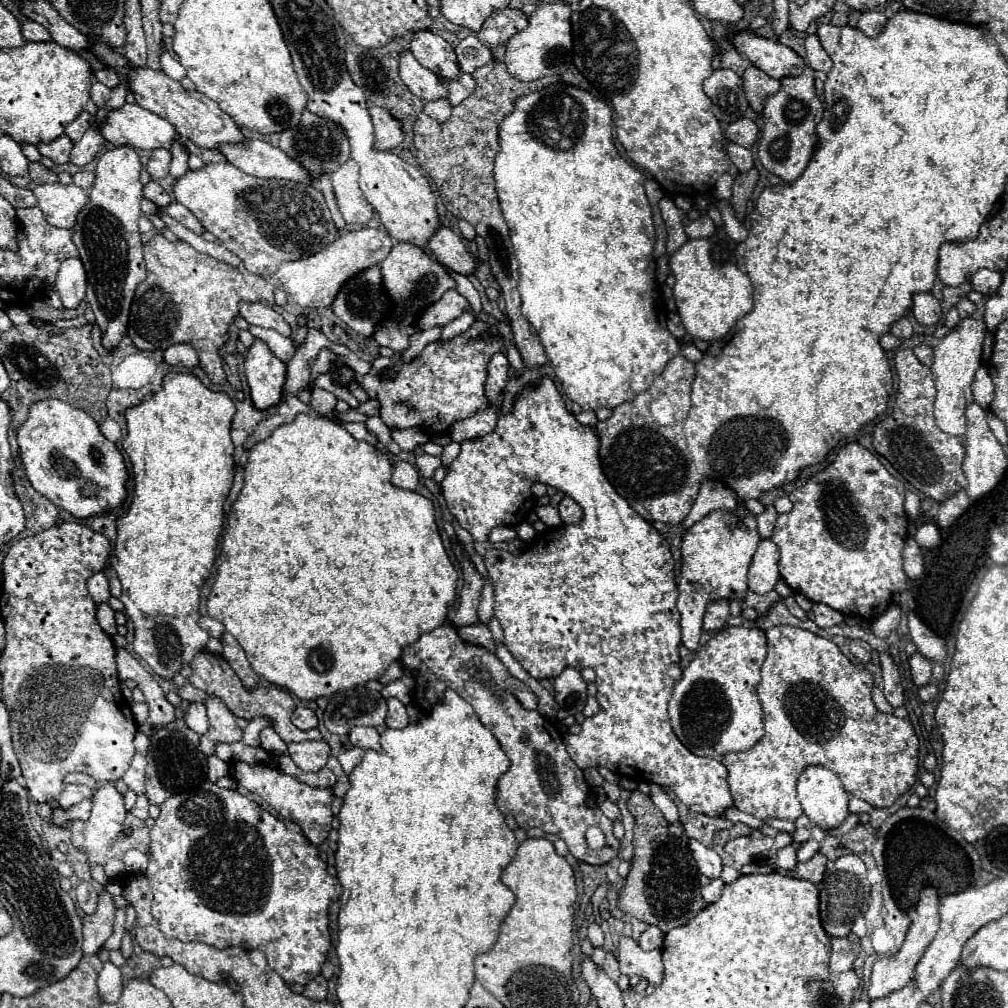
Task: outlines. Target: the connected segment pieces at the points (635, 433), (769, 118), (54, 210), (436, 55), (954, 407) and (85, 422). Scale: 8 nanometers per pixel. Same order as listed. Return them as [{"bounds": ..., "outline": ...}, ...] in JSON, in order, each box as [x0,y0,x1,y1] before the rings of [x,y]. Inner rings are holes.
[{"bounds":[596,355,700,523],"outline":[[[674,355],[646,391],[618,405],[612,417],[596,425],[602,441],[600,457],[608,481],[622,497],[632,501],[632,509],[646,521],[682,523],[700,491],[700,475],[694,469],[694,459],[686,447],[682,429],[682,421],[692,407],[692,379],[696,379],[696,363],[684,355]]]},{"bounds":[758,69,824,183],"outline":[[[806,69],[798,77],[784,77],[782,89],[772,95],[764,109],[764,129],[758,139],[758,159],[766,171],[778,175],[786,183],[794,183],[808,165],[808,159],[816,145],[816,125],[824,115],[824,107],[814,91],[812,69]]]},{"bounds":[34,185,88,229],"outline":[[[40,185],[34,193],[46,221],[54,227],[72,229],[76,225],[78,211],[88,203],[88,193],[76,185]]]},{"bounds":[410,29,460,81],"outline":[[[432,29],[416,31],[410,41],[410,51],[414,53],[414,57],[418,59],[420,65],[428,67],[430,71],[434,71],[440,77],[446,77],[452,81],[460,73],[456,55],[454,55],[450,43],[446,39],[442,39],[438,33],[434,33]]]},{"bounds":[932,317,986,437],"outline":[[[964,317],[954,329],[950,329],[934,347],[934,363],[932,363],[932,375],[936,385],[936,405],[934,405],[934,417],[942,431],[950,435],[964,437],[966,433],[966,417],[964,409],[972,401],[970,383],[981,366],[982,345],[986,335],[986,325],[974,317]]]},{"bounds":[18,399,126,517],"outline":[[[42,399],[36,401],[28,409],[28,417],[18,429],[18,445],[22,449],[22,463],[28,481],[32,487],[48,497],[54,505],[66,509],[74,517],[90,517],[102,511],[114,509],[124,497],[124,479],[126,479],[126,465],[122,459],[122,453],[116,449],[114,443],[110,443],[98,429],[98,423],[84,413],[82,409],[76,409],[60,399]]]}]

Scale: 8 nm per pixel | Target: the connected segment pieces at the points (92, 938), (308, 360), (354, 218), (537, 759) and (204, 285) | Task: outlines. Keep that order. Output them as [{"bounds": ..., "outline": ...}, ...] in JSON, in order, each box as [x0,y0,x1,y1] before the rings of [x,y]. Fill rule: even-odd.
[{"bounds":[82,889,118,953],"outline":[[[102,889],[98,895],[96,911],[92,915],[82,917],[82,923],[84,923],[82,951],[84,953],[98,953],[98,949],[104,947],[104,943],[108,941],[108,937],[114,931],[116,911],[118,911],[118,905],[116,905],[114,897],[106,889]]]},{"bounds":[284,327,350,393],"outline":[[[310,327],[306,339],[296,347],[294,355],[288,359],[286,364],[287,375],[284,390],[290,393],[296,393],[304,387],[308,387],[308,381],[310,381],[310,367],[314,363],[314,359],[318,357],[318,353],[322,349],[328,349],[332,351],[336,357],[346,357],[350,353],[348,347],[336,343],[336,341],[330,341],[320,329],[316,327]]]},{"bounds":[332,159,374,225],"outline":[[[352,159],[332,175],[332,187],[344,221],[350,225],[366,225],[374,209],[358,187],[358,167]]]},{"bounds":[398,621,620,865],"outline":[[[446,621],[446,623],[442,623],[440,627],[436,627],[434,631],[424,633],[424,635],[420,637],[418,643],[412,643],[412,645],[404,647],[404,649],[402,649],[402,655],[400,655],[400,659],[398,659],[398,663],[404,663],[404,669],[406,669],[406,671],[414,671],[414,673],[416,673],[416,687],[414,687],[414,689],[416,689],[416,697],[420,699],[420,703],[422,703],[424,707],[428,707],[428,705],[432,705],[434,701],[438,701],[438,699],[442,697],[442,693],[444,693],[446,687],[452,687],[464,701],[468,701],[468,703],[476,709],[480,721],[482,721],[482,723],[494,733],[494,737],[500,741],[502,749],[506,751],[506,755],[508,755],[510,761],[512,761],[510,771],[504,773],[504,775],[500,777],[500,783],[498,783],[498,789],[500,789],[500,793],[498,793],[498,807],[500,807],[504,813],[512,813],[522,829],[542,827],[544,831],[550,831],[552,835],[562,837],[562,839],[568,843],[570,853],[572,853],[576,859],[584,861],[584,863],[590,863],[590,865],[606,865],[606,863],[610,863],[614,857],[618,857],[620,841],[612,835],[612,819],[608,819],[598,807],[586,807],[586,805],[584,805],[584,803],[586,803],[586,797],[588,797],[588,785],[586,785],[586,781],[584,781],[584,777],[582,777],[582,769],[576,767],[576,763],[572,763],[570,755],[566,753],[564,743],[556,743],[556,741],[554,741],[553,735],[556,733],[547,731],[547,721],[538,711],[526,711],[526,709],[522,707],[522,703],[516,699],[516,695],[508,691],[506,681],[498,679],[498,685],[496,685],[494,677],[490,675],[490,667],[488,667],[488,663],[486,663],[486,657],[494,657],[494,653],[490,653],[486,647],[478,647],[478,645],[474,645],[474,643],[464,641],[464,639],[458,635],[456,627],[452,627],[452,621]],[[590,825],[596,825],[596,827],[600,827],[600,829],[604,831],[606,841],[608,841],[606,847],[596,849],[596,851],[592,851],[592,849],[588,847],[588,843],[586,843],[586,829],[588,829]]]},{"bounds":[128,233,256,383],"outline":[[[160,233],[146,243],[144,259],[148,265],[148,277],[136,289],[132,315],[130,315],[130,327],[128,327],[128,335],[132,337],[134,345],[138,349],[152,351],[152,349],[166,349],[172,343],[180,343],[180,341],[192,343],[200,353],[200,365],[204,367],[204,371],[208,375],[212,375],[210,379],[216,383],[222,383],[226,380],[226,374],[222,371],[222,356],[219,354],[219,348],[229,338],[228,325],[238,315],[238,303],[242,299],[248,299],[248,301],[256,299],[256,297],[248,297],[250,295],[250,293],[246,293],[248,283],[246,283],[242,271],[238,267],[222,263],[210,255],[198,253],[196,249],[192,249],[188,243],[184,243],[180,239],[168,241]]]}]

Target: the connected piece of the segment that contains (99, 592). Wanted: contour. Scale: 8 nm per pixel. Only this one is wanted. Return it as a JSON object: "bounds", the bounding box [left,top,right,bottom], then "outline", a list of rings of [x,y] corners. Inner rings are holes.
{"bounds":[86,571,110,603],"outline":[[[102,571],[94,573],[94,575],[86,581],[86,585],[88,585],[88,591],[90,591],[90,595],[94,597],[96,603],[106,603],[106,601],[110,601],[108,577],[106,577]]]}

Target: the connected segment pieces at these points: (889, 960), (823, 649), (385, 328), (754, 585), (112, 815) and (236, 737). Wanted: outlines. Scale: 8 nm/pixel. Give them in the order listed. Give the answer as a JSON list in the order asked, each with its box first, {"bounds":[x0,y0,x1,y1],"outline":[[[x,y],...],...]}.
[{"bounds":[868,887,940,997],"outline":[[[924,887],[920,891],[918,903],[908,913],[910,919],[912,919],[912,925],[910,925],[910,929],[906,933],[906,939],[904,939],[900,951],[890,955],[890,957],[878,959],[874,963],[874,967],[872,967],[872,979],[870,979],[870,989],[868,989],[870,997],[884,997],[886,993],[890,993],[894,989],[902,989],[902,987],[906,987],[912,981],[914,969],[916,969],[920,957],[924,955],[924,951],[928,949],[928,945],[932,943],[932,939],[936,937],[936,931],[938,931],[938,925],[940,925],[938,903],[940,903],[940,897],[938,897],[936,887]]]},{"bounds":[722,625,920,821],"outline":[[[778,625],[768,629],[766,637],[768,657],[762,663],[762,681],[756,687],[756,695],[764,709],[764,737],[748,751],[730,751],[722,757],[722,763],[728,769],[726,781],[734,805],[758,819],[778,817],[796,821],[804,815],[800,801],[796,799],[796,779],[804,767],[814,763],[834,769],[850,795],[856,795],[874,807],[890,807],[900,795],[908,793],[918,779],[920,743],[908,717],[900,719],[876,709],[872,701],[874,675],[862,665],[854,665],[830,639],[802,627]]]},{"bounds":[374,243,456,353],"outline":[[[396,243],[390,255],[380,263],[380,273],[382,273],[382,287],[386,289],[386,295],[392,301],[392,311],[384,321],[376,323],[374,341],[382,347],[390,347],[402,353],[404,349],[408,349],[410,337],[422,333],[418,321],[420,315],[426,311],[426,307],[440,301],[442,295],[456,283],[436,259],[432,259],[424,249],[410,243]]]},{"bounds":[748,537,780,593],"outline":[[[768,537],[762,539],[748,571],[748,589],[754,593],[768,593],[774,589],[774,585],[780,581],[780,571],[778,571],[778,559],[780,559],[780,549],[776,543]]]},{"bounds":[84,783,126,859],"outline":[[[104,783],[98,787],[92,795],[92,813],[86,821],[84,837],[88,841],[90,859],[94,859],[94,853],[102,847],[112,845],[116,835],[124,829],[126,819],[126,805],[124,795],[114,787],[114,783]]]},{"bounds":[202,695,242,755],"outline":[[[208,695],[204,701],[210,717],[210,729],[202,735],[204,755],[214,755],[216,743],[234,743],[242,739],[242,729],[236,723],[236,715],[226,707],[226,703],[216,697]]]}]

